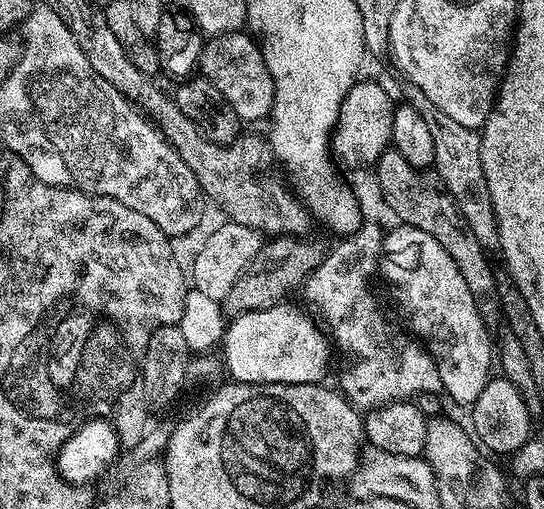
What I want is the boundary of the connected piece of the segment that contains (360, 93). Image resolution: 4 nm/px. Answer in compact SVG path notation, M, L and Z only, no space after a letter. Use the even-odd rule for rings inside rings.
M358 80L351 91L347 91L341 104L337 126L333 128L331 138L332 156L349 169L361 169L364 165L376 166L377 160L385 149L390 148L393 139L391 123L394 108L395 103L381 87L371 80Z

